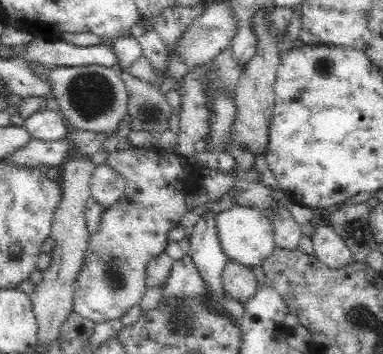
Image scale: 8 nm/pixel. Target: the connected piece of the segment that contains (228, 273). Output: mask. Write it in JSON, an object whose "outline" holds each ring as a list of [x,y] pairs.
{"outline":[[[233,260],[226,262],[220,282],[225,292],[240,302],[246,302],[257,290],[258,281],[252,269]]]}

